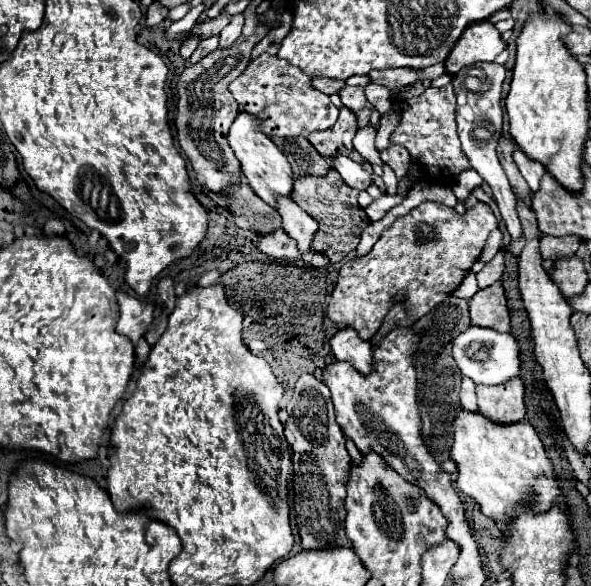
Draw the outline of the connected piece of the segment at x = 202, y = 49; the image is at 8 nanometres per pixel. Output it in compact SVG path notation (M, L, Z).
M214 35L214 37L206 37L206 39L202 39L202 41L198 43L196 51L192 53L192 57L190 57L189 60L192 61L192 63L196 63L196 61L200 61L202 57L206 57L208 53L212 53L216 47L218 47L218 35Z

